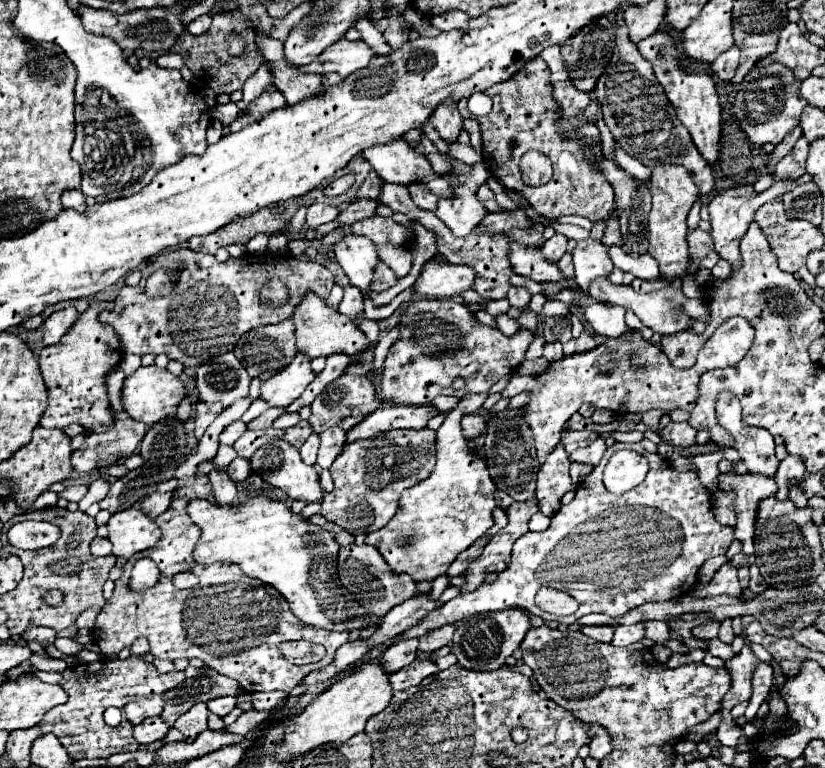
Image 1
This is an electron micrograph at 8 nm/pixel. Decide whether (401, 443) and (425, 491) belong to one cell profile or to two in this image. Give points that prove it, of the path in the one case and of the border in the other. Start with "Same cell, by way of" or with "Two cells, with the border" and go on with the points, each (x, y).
Two cells, with the border (367, 534), (378, 531), (387, 525), (398, 511), (399, 499), (402, 497), (402, 494), (407, 489), (427, 479), (433, 472), (436, 463), (436, 432)

